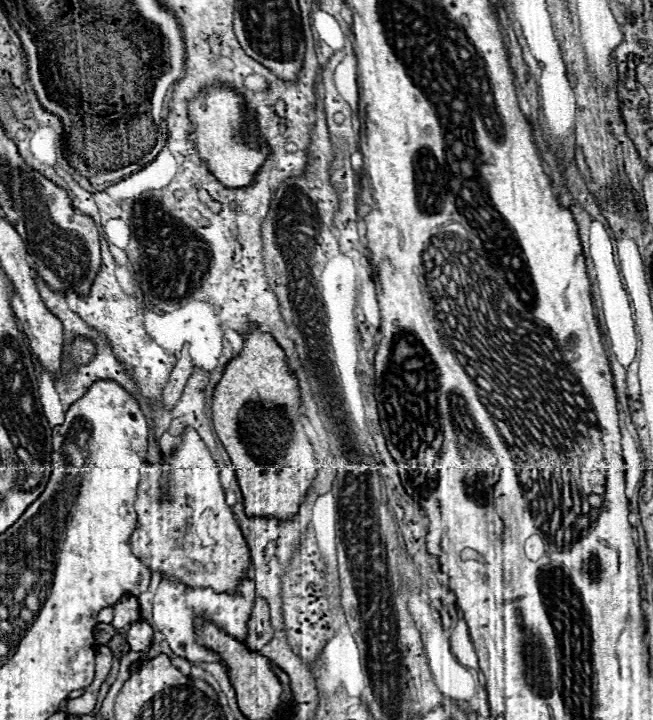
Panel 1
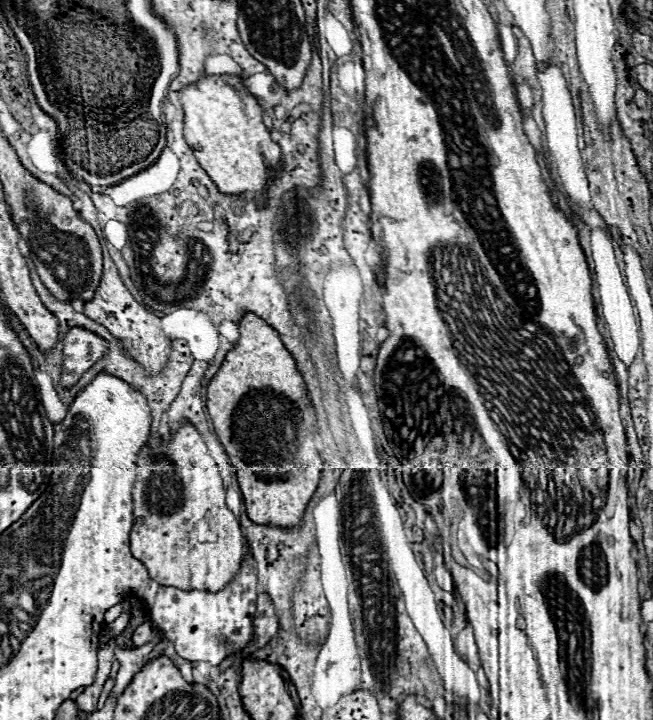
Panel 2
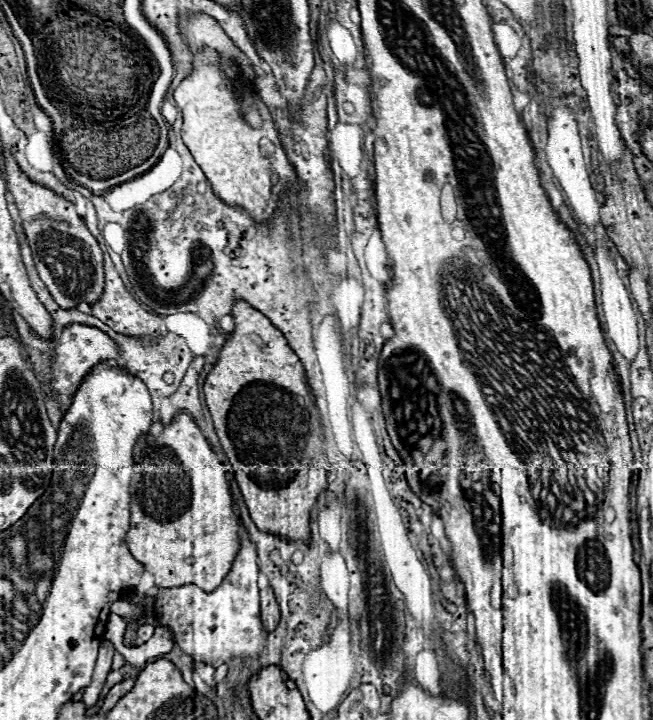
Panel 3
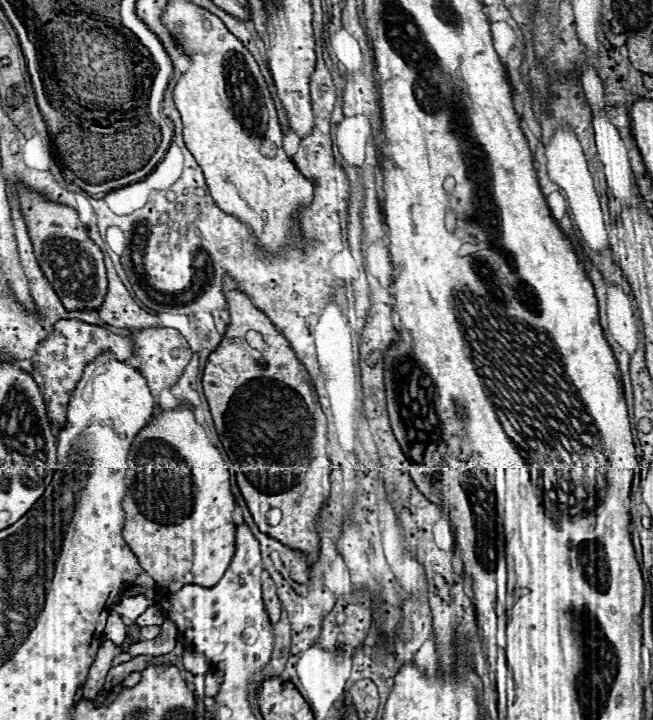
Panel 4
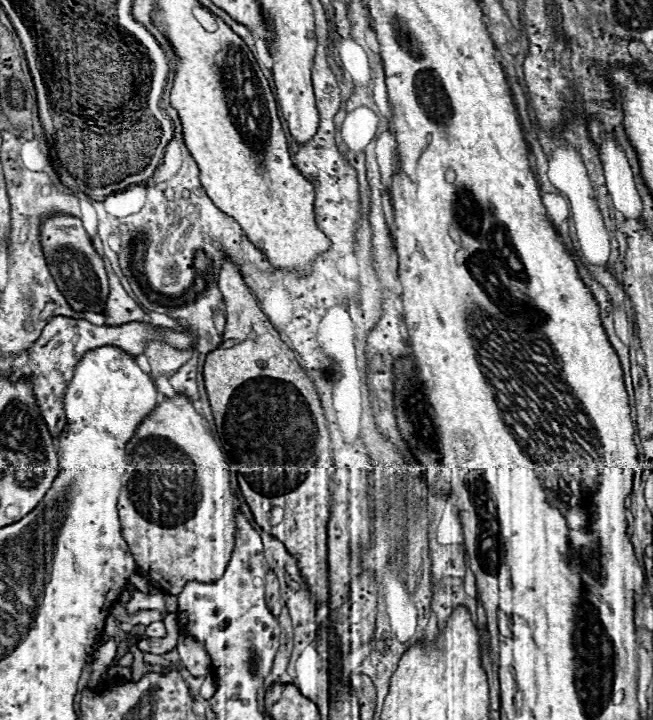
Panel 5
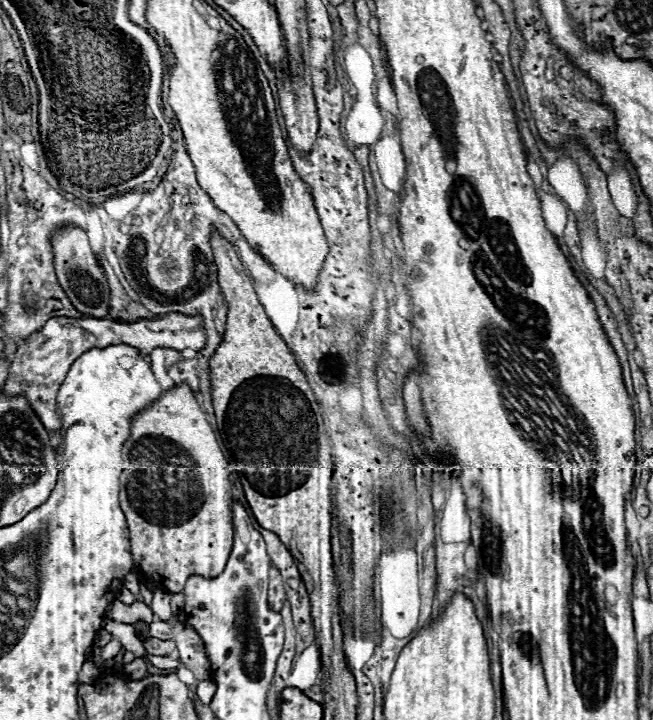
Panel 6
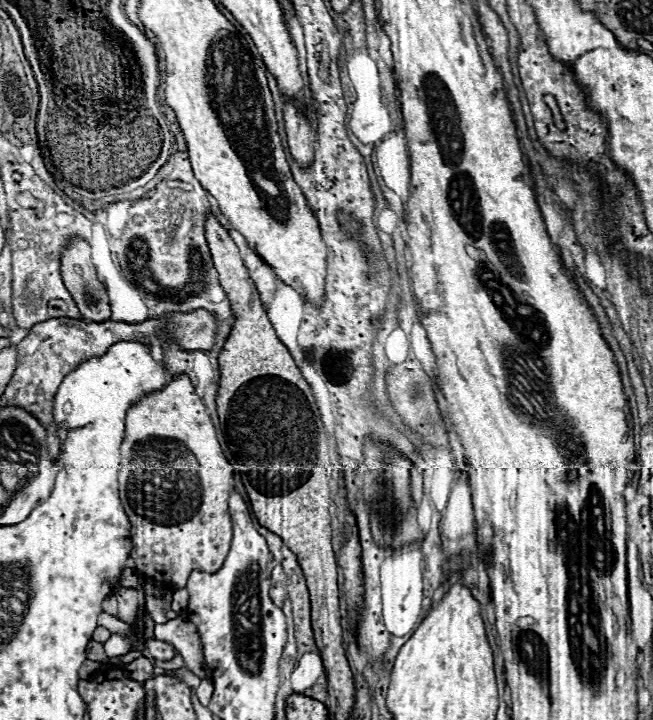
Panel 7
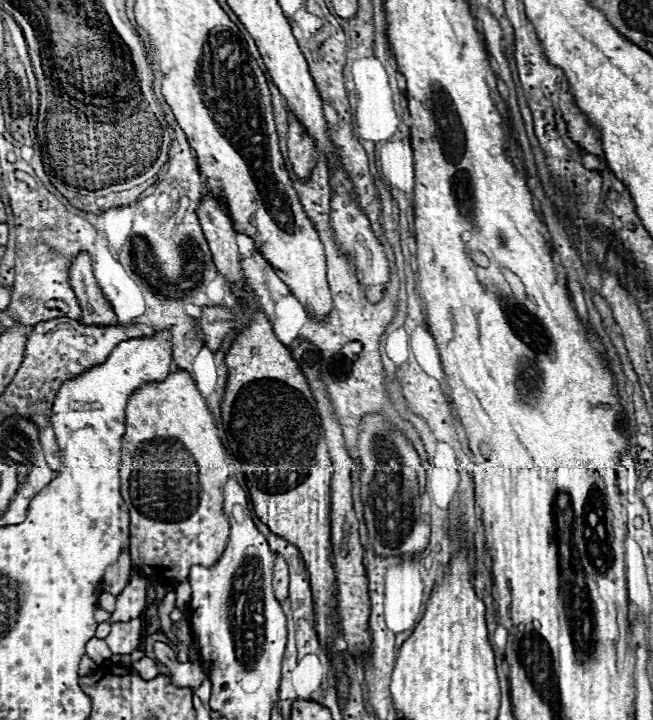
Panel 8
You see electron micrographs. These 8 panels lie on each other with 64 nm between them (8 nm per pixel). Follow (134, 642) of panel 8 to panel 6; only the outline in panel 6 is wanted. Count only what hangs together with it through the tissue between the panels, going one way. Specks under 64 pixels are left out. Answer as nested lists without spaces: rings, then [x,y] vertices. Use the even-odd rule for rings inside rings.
[[[110,640],[110,642],[100,650],[100,662],[114,658],[114,656],[120,652],[120,648],[122,648],[122,644],[120,644],[118,640]]]

